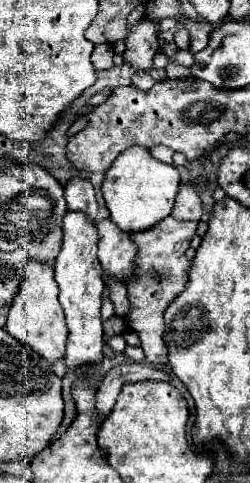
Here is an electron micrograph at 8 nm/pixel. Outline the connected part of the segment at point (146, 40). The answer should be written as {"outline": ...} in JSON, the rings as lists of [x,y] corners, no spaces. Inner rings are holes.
{"outline":[[[142,18],[136,28],[130,28],[130,34],[126,36],[124,44],[126,44],[126,50],[122,56],[126,64],[146,70],[150,74],[152,72],[156,74],[156,70],[152,68],[152,58],[160,48],[158,46],[158,22]]]}

